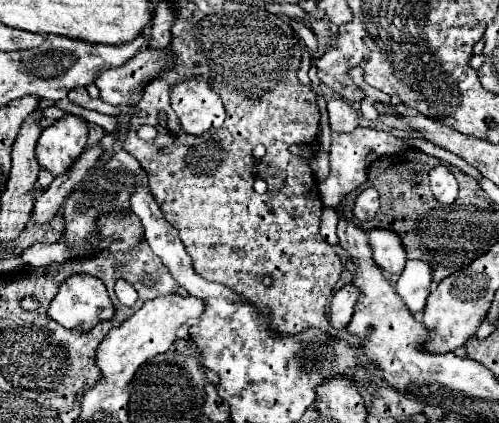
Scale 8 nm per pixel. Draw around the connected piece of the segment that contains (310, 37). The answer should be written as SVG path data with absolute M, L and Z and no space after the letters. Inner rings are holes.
M287 18L287 22L293 26L293 30L297 30L297 34L301 36L301 40L303 40L303 42L305 42L305 46L309 48L309 54L311 54L311 58L319 58L319 48L317 48L315 34L313 34L309 28L305 28L303 24L295 22L295 20L289 20L289 18Z

